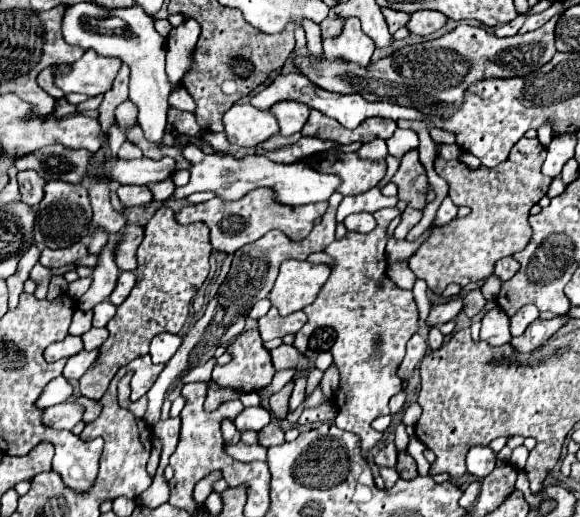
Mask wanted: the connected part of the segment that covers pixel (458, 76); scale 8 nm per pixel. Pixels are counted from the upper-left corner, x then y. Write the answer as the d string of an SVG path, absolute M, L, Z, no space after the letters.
M557 17L547 21L541 29L503 39L481 27L459 25L439 39L403 47L391 57L369 63L365 69L351 67L351 63L327 63L327 59L301 55L295 57L295 65L321 89L333 93L359 93L367 101L391 101L423 111L423 115L449 119L457 109L461 109L469 85L475 85L481 79L521 77L549 63L555 55L555 23Z

